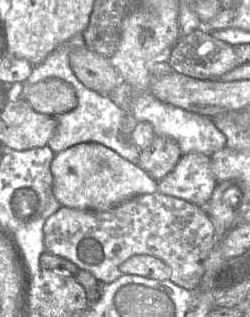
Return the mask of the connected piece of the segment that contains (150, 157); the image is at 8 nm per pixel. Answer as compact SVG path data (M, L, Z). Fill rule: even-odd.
M155 135L152 143L140 152L138 166L158 184L175 168L181 156L180 148L173 139Z

